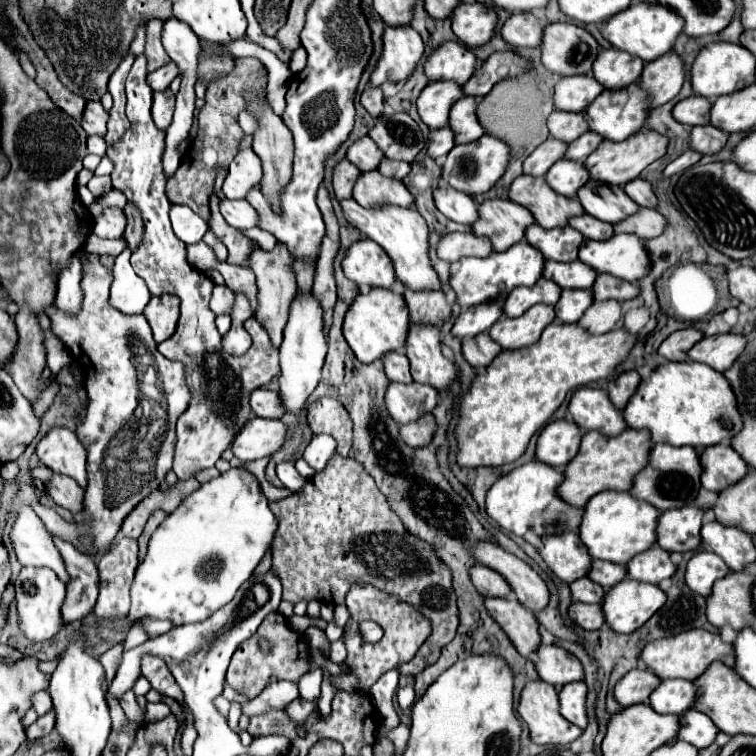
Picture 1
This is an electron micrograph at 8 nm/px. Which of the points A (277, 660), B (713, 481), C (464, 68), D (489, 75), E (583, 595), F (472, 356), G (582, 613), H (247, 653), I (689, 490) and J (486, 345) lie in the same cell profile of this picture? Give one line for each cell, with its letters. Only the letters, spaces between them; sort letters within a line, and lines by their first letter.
A H
B
C
D
E
F J
G
I

